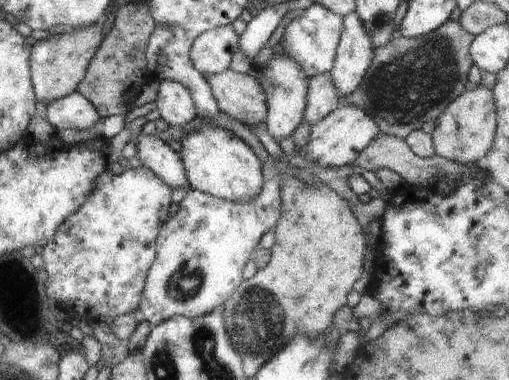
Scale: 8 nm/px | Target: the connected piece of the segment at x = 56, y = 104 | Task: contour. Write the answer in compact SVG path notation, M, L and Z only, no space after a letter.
M78 90L47 103L45 118L57 132L64 129L88 129L100 118L93 103Z

